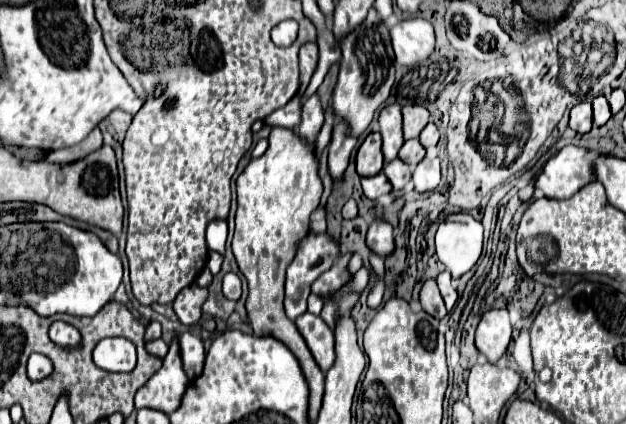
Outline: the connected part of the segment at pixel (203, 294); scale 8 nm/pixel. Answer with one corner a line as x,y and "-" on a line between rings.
191,284
191,286
183,288
183,292
175,298
173,310
185,326
199,324
201,328
213,332
215,330
215,320
213,318
203,318
203,314
201,314
201,306
203,306
205,298
207,298
207,290
199,288
197,284

